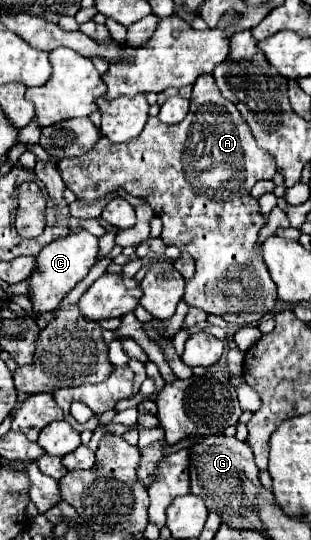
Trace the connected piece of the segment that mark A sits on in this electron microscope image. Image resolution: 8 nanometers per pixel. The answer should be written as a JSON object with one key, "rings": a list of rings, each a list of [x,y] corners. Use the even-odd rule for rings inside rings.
{"rings":[[[212,74],[196,80],[190,112],[180,124],[166,126],[156,116],[150,116],[136,140],[114,144],[102,136],[84,156],[60,160],[58,170],[66,186],[82,202],[98,202],[124,188],[152,206],[164,224],[164,244],[178,246],[180,252],[188,252],[196,262],[196,274],[186,280],[184,302],[188,306],[218,316],[272,312],[278,298],[276,284],[260,252],[254,252],[258,232],[266,220],[250,190],[258,180],[274,178],[276,160],[258,148],[246,120],[216,88]],[[230,274],[240,274],[240,286],[238,292],[234,290],[226,296],[224,288],[232,278]],[[236,298],[240,312],[236,310]]]}

